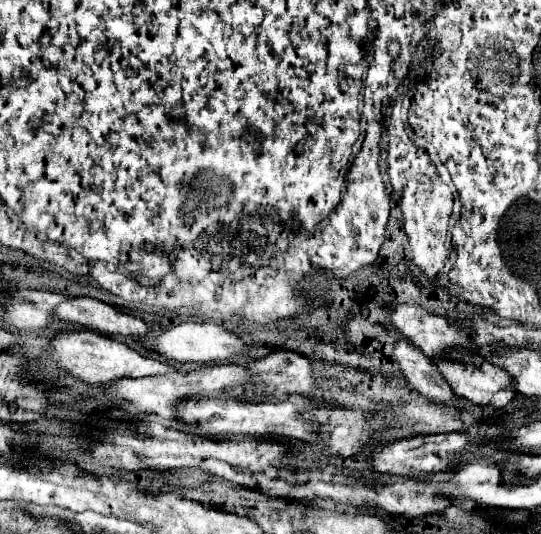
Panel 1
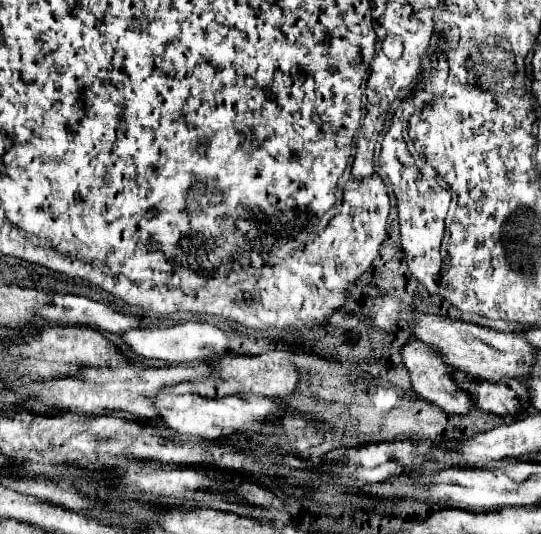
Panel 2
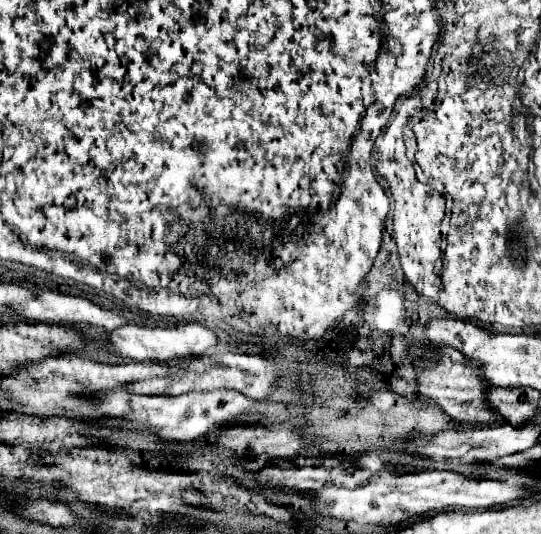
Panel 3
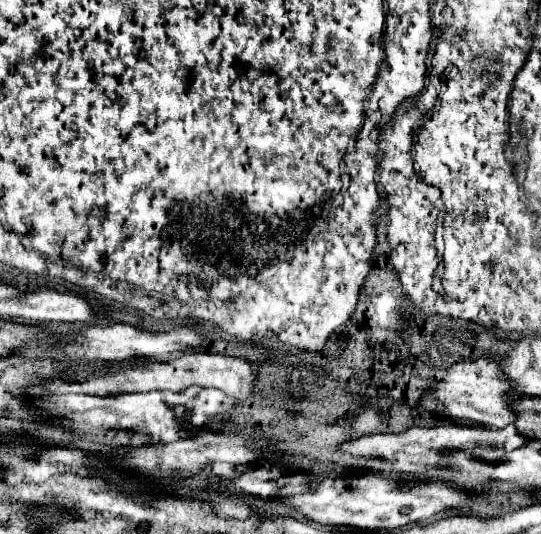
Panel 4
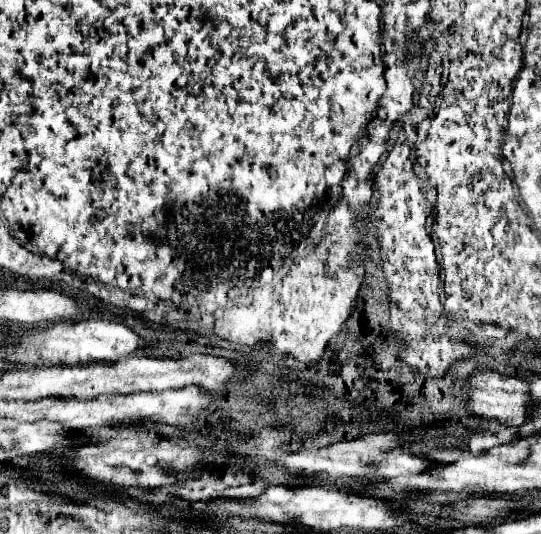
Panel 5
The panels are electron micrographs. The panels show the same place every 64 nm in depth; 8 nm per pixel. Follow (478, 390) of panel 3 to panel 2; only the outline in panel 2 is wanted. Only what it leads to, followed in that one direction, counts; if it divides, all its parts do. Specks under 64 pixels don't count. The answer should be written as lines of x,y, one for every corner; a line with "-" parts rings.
410,340
404,348
402,348
402,358
404,358
404,364
410,372
410,378
412,378
412,390
418,392
424,400
440,406
444,412
448,412
450,416
464,416
464,414
470,414
470,410
474,408
474,402
472,402
472,396
468,390
460,388
456,382
454,382
454,368
448,366
442,358
442,352
438,352
434,346
430,344
424,344
420,340

